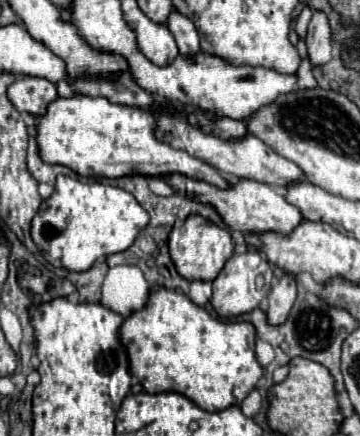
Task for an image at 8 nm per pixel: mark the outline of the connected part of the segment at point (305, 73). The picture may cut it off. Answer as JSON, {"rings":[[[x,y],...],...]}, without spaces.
{"rings":[[[303,59],[303,61],[301,61],[297,75],[299,75],[299,83],[297,83],[297,85],[299,85],[301,89],[315,89],[315,87],[317,87],[317,81],[315,81],[315,77],[313,77],[313,73],[311,73],[309,59]]]}

